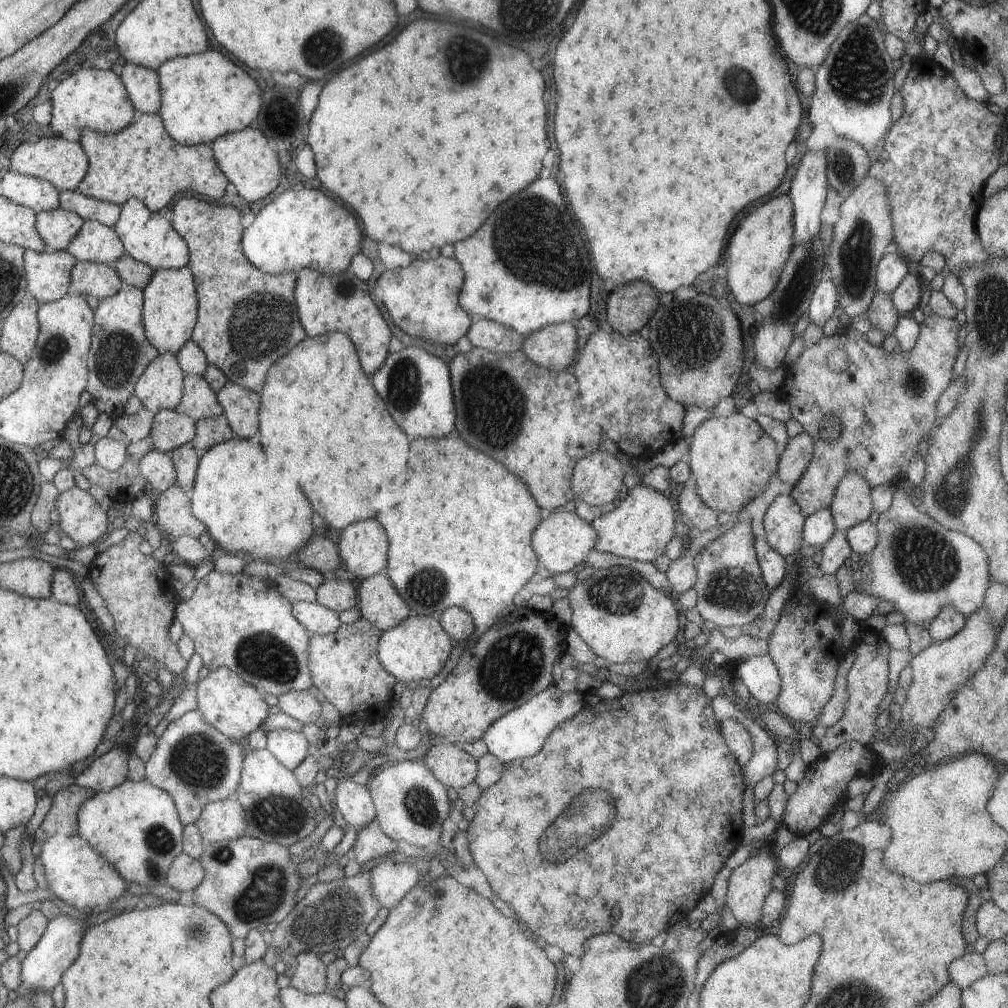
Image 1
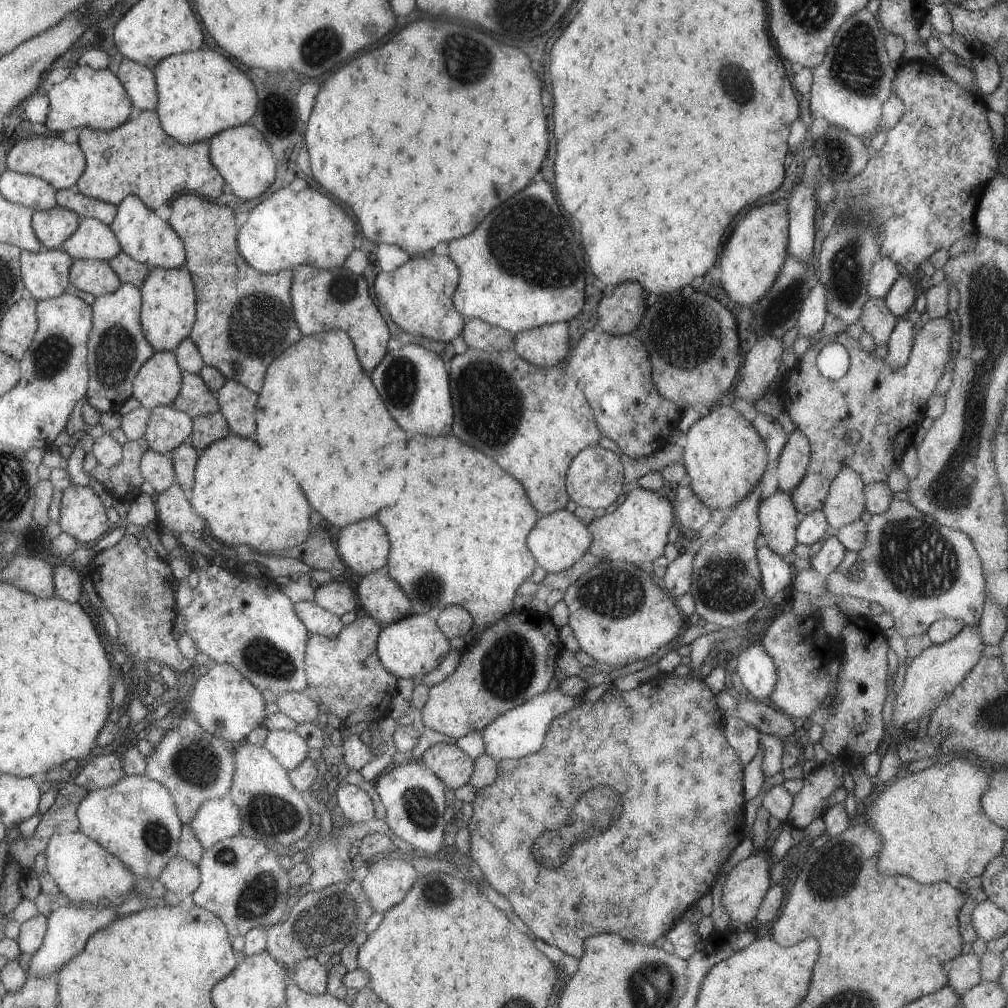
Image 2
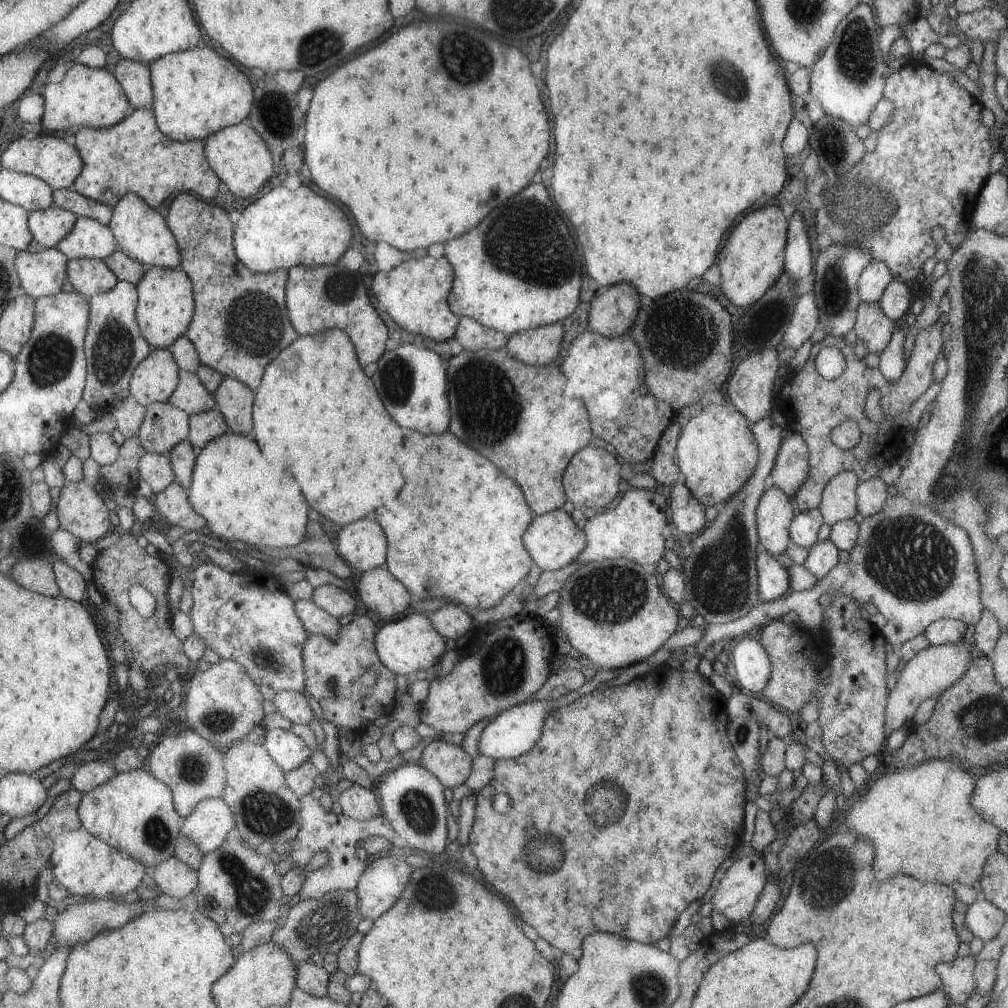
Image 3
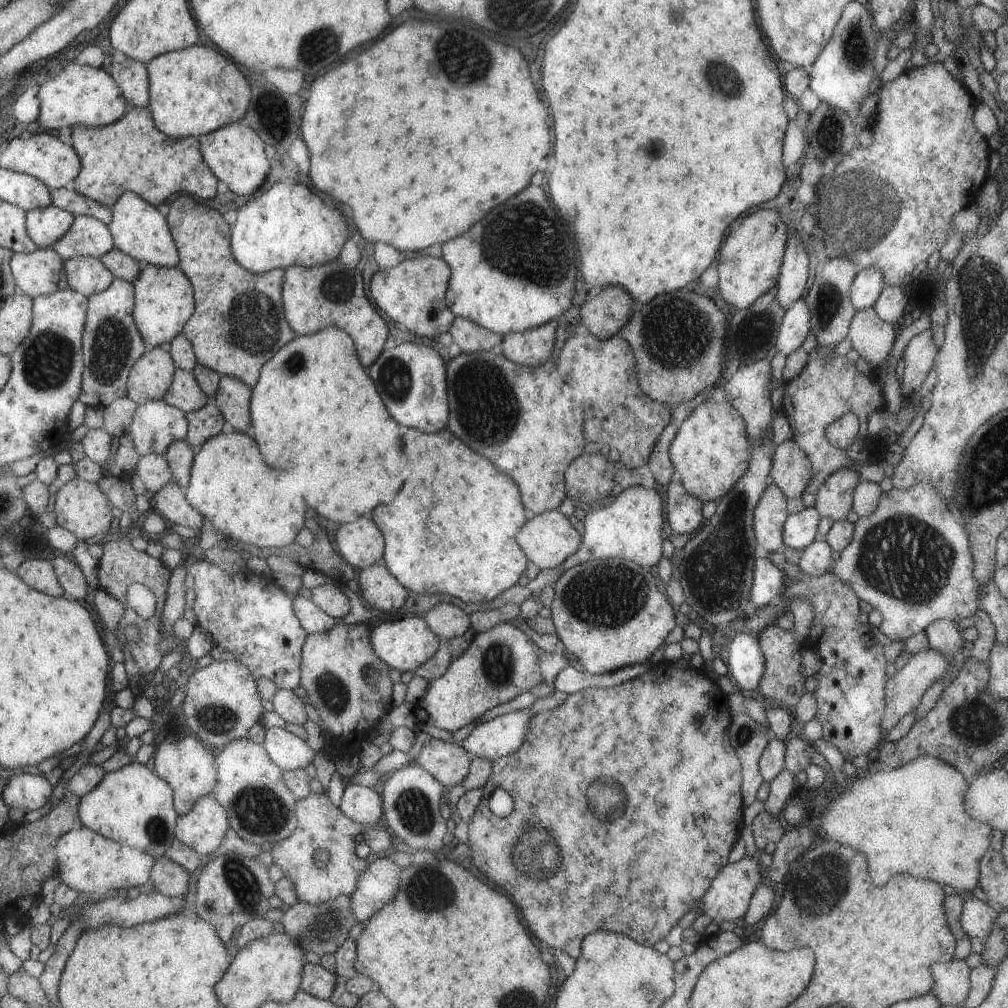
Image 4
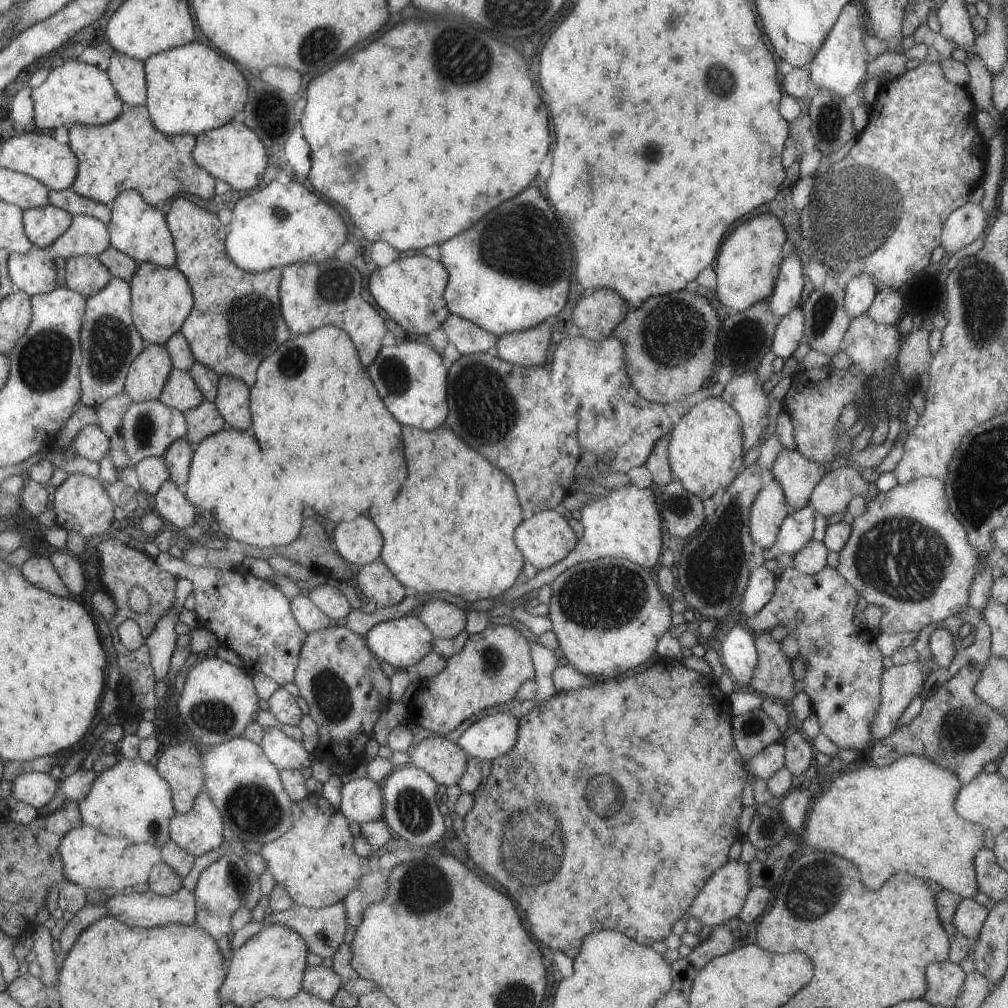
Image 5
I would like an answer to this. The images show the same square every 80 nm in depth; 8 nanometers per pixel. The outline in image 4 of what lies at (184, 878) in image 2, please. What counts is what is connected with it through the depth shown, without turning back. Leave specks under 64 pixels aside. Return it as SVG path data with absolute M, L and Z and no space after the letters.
M165 857L155 859L150 871L150 881L157 893L168 898L186 896L191 876L175 862Z

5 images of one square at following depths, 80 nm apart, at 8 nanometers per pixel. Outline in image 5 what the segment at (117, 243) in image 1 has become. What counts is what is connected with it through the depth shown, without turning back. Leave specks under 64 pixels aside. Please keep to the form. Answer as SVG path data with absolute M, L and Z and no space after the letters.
M73 215L69 228L51 244L52 251L64 259L72 256L97 256L110 245L108 228L89 215Z

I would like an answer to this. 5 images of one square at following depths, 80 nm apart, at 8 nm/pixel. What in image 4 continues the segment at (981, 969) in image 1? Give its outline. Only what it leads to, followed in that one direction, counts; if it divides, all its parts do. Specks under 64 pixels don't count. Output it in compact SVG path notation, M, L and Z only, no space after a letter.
M964 960L933 963L929 966L933 978L930 993L940 1005L962 1007L969 994L969 972Z

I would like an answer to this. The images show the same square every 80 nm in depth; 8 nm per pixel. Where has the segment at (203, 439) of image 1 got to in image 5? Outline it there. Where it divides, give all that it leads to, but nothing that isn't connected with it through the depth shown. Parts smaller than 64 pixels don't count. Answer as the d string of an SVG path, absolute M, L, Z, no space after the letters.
M204 400L199 406L182 411L186 422L185 438L192 446L217 431L223 430L224 418L219 414L214 401Z

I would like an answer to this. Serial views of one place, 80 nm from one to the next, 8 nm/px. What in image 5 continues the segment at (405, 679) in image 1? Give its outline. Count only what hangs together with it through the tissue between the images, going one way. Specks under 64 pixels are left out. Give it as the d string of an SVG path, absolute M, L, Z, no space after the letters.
M404 616L377 623L365 634L368 649L379 661L404 670L432 650L434 636L419 617Z

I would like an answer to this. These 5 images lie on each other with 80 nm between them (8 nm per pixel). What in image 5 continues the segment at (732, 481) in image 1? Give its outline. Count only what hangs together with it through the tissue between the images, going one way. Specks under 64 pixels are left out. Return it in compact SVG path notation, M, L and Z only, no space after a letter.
M708 397L704 399L702 402L699 402L694 406L688 408L687 411L683 412L683 416L680 418L679 424L677 424L677 426L675 426L673 430L671 429L669 434L670 437L668 438L668 463L670 466L671 474L673 474L673 478L677 478L676 480L683 485L683 488L687 492L689 492L689 494L694 494L695 496L698 496L701 500L713 496L713 493L718 488L725 488L744 468L744 448L742 447L743 437L739 415L735 412L735 410L733 410L732 406L729 406L720 397Z

